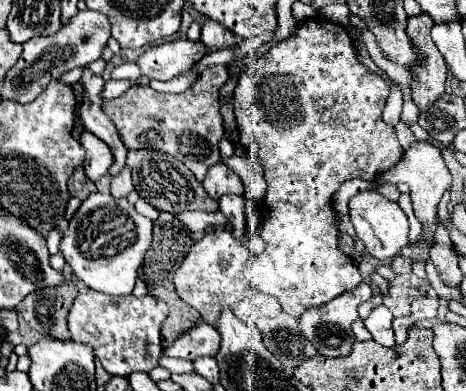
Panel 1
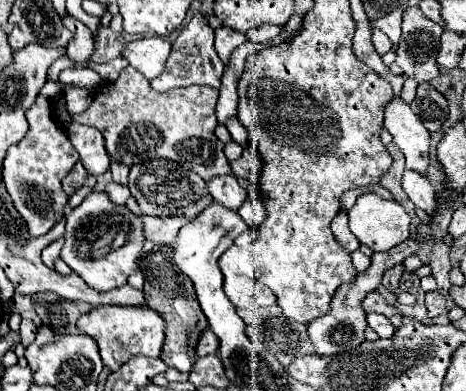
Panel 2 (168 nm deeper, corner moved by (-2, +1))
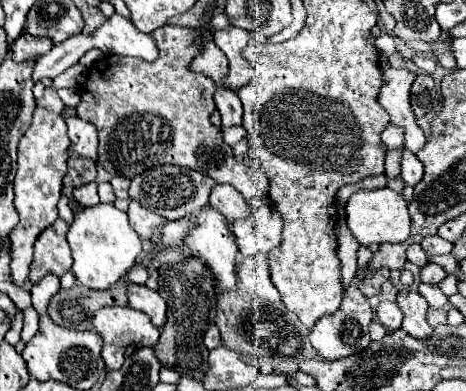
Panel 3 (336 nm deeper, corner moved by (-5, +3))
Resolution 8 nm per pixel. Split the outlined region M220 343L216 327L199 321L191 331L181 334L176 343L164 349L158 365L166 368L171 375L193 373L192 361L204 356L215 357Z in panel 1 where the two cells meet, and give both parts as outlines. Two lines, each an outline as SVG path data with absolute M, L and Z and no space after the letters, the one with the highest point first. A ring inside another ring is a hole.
M199 321L191 331L181 334L176 343L164 349L164 353L167 357L193 361L204 356L215 357L220 343L221 337L218 335L216 327Z
M165 353L159 358L158 365L166 368L170 374L193 373L192 361L184 360L182 358L167 357Z

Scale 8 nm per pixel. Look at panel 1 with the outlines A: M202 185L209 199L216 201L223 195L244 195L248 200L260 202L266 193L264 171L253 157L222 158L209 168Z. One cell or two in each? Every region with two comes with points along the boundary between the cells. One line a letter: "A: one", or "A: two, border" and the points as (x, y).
A: two, border (221, 161), (238, 176), (243, 186), (244, 194)

